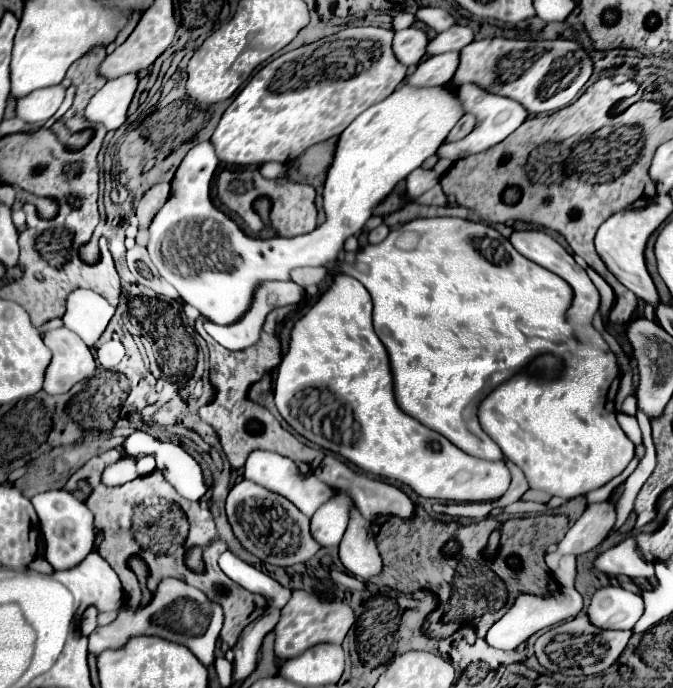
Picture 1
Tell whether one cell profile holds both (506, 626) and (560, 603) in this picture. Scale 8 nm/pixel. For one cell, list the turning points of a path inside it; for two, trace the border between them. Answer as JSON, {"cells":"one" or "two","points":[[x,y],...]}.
{"cells":"one","points":[[533,616]]}

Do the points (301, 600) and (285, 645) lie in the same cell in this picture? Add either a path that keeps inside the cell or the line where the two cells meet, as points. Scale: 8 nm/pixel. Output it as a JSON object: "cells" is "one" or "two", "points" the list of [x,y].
{"cells":"one","points":[[280,628]]}

